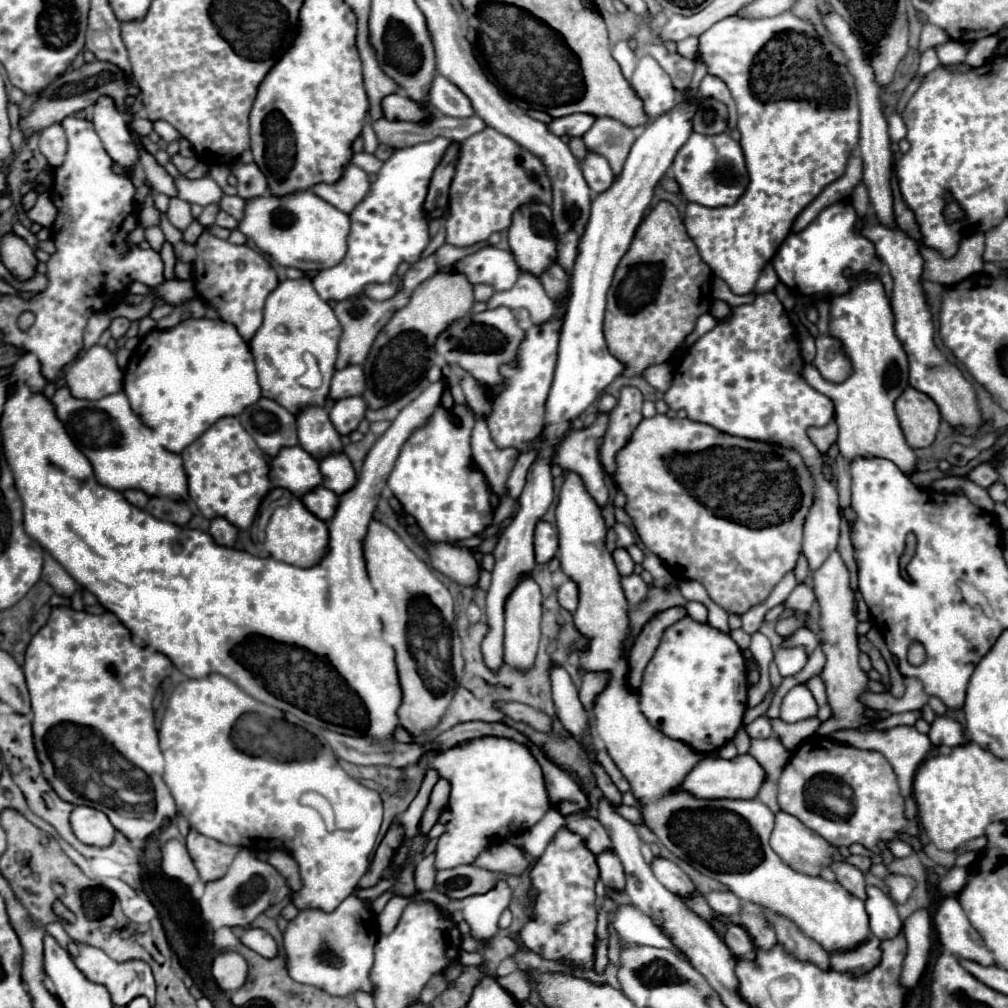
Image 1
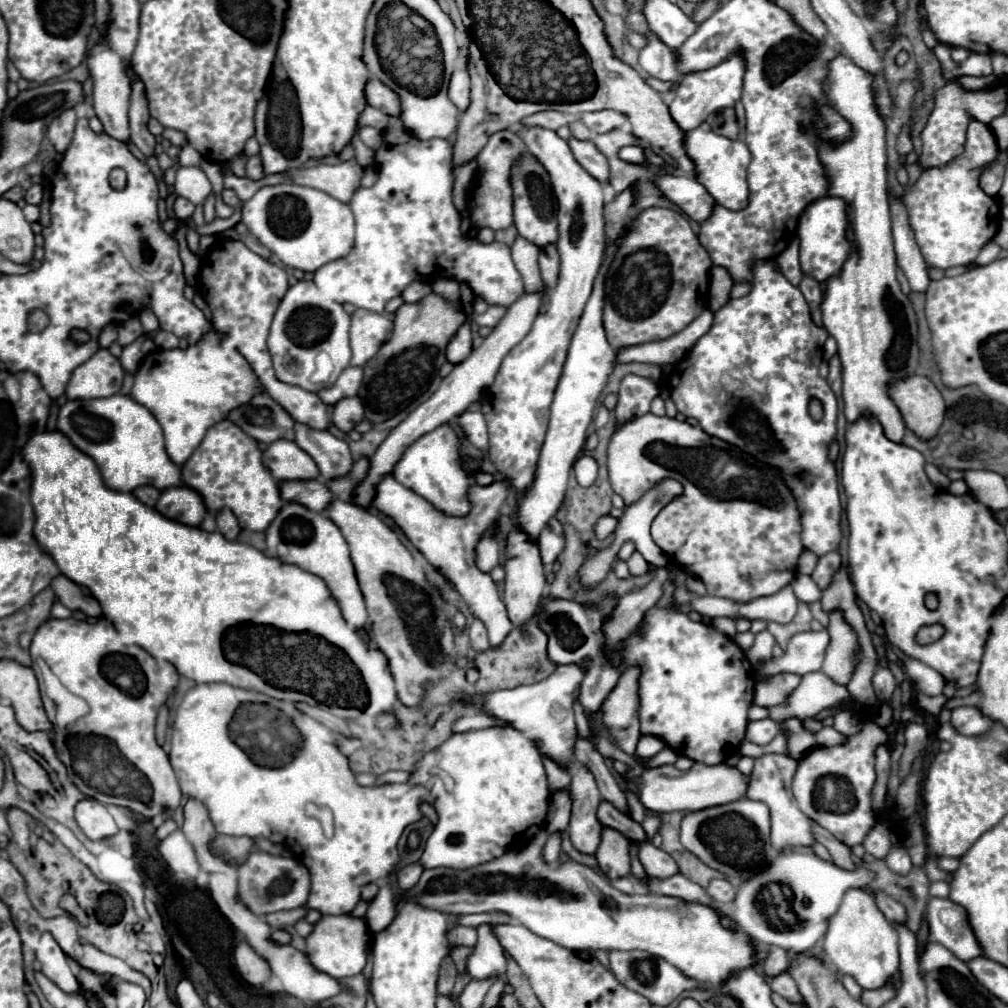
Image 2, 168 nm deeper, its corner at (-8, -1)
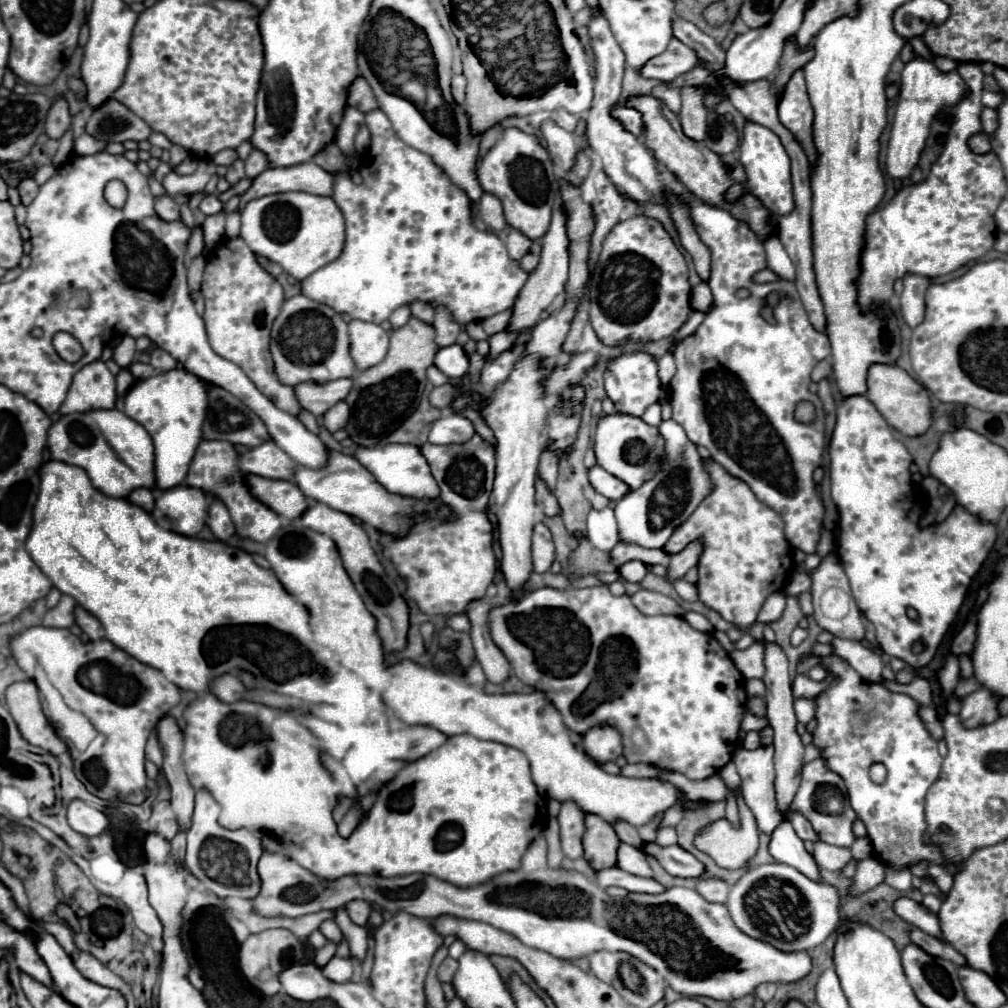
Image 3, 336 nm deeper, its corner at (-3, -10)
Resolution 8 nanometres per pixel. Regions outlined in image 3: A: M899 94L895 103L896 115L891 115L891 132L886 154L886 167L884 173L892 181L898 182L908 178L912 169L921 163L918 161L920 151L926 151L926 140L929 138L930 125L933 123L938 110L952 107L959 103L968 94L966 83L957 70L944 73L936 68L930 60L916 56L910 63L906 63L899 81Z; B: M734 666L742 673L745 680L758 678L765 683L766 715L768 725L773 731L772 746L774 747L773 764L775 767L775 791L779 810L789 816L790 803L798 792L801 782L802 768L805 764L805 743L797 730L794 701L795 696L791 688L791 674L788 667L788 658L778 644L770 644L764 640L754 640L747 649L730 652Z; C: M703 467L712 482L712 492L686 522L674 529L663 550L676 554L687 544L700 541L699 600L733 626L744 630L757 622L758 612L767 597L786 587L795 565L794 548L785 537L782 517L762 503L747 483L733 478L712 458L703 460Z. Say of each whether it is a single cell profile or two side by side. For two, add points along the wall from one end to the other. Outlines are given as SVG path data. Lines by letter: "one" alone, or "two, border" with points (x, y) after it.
A: one
B: two, border (765, 642), (763, 661), (763, 679)
C: one

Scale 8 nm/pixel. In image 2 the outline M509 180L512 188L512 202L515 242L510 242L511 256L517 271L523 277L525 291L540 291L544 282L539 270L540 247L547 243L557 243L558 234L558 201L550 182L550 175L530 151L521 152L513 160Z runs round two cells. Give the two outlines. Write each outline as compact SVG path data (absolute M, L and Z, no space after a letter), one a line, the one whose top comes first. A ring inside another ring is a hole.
M530 151L521 152L513 160L509 180L512 188L514 225L513 230L518 236L526 238L537 247L547 243L557 243L558 234L558 201L550 182L550 175Z
M515 234L514 239L515 242L510 242L511 256L517 271L523 277L525 291L540 291L544 288L537 260L540 247L518 234Z

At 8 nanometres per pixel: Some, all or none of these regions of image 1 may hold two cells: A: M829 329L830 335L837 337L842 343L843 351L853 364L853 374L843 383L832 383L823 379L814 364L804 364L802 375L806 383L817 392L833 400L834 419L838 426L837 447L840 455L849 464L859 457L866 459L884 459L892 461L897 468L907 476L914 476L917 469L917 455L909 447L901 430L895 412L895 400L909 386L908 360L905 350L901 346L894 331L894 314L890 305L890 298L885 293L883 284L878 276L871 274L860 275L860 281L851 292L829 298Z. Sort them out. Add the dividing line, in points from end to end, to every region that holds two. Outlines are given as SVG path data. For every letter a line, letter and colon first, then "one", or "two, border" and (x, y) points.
A: one

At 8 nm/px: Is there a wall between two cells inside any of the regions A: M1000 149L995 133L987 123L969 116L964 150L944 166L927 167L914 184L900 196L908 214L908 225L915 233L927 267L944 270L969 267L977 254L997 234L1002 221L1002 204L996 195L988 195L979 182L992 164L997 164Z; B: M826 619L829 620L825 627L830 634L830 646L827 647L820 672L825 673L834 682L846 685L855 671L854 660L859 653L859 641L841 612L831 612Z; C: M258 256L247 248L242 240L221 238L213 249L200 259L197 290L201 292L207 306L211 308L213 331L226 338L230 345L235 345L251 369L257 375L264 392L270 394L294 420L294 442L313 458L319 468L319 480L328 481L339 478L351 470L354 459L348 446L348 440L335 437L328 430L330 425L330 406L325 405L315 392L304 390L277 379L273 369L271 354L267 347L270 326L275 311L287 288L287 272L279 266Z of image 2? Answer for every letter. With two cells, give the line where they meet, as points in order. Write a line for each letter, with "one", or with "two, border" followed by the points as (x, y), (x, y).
A: one
B: one
C: two, border (294, 421), (306, 423), (314, 429), (327, 429)

